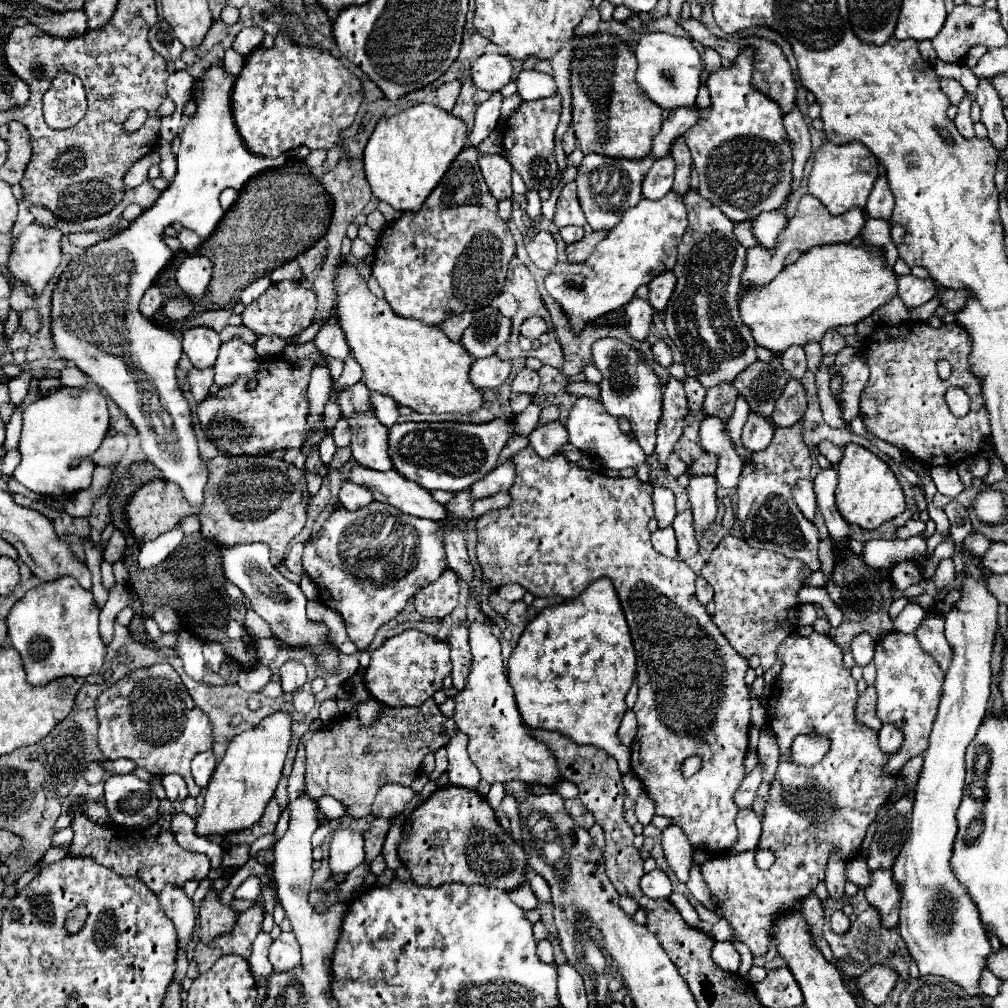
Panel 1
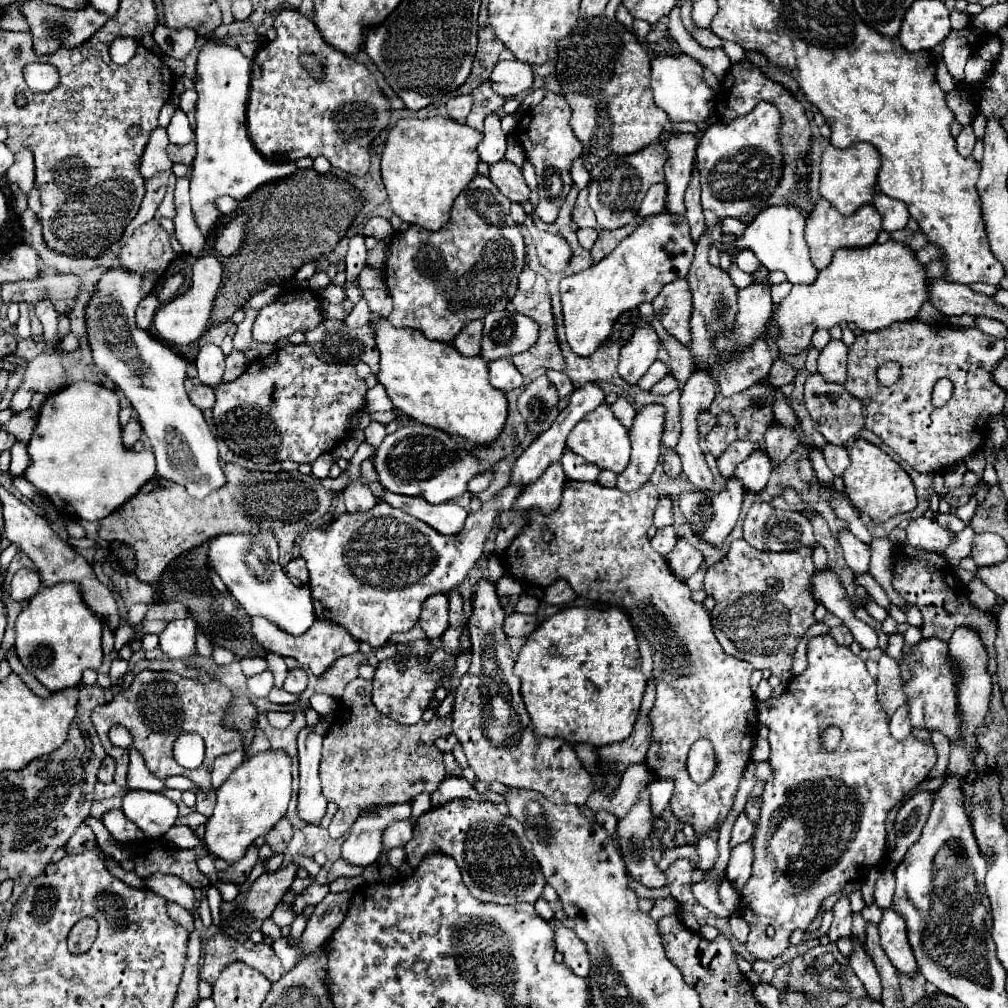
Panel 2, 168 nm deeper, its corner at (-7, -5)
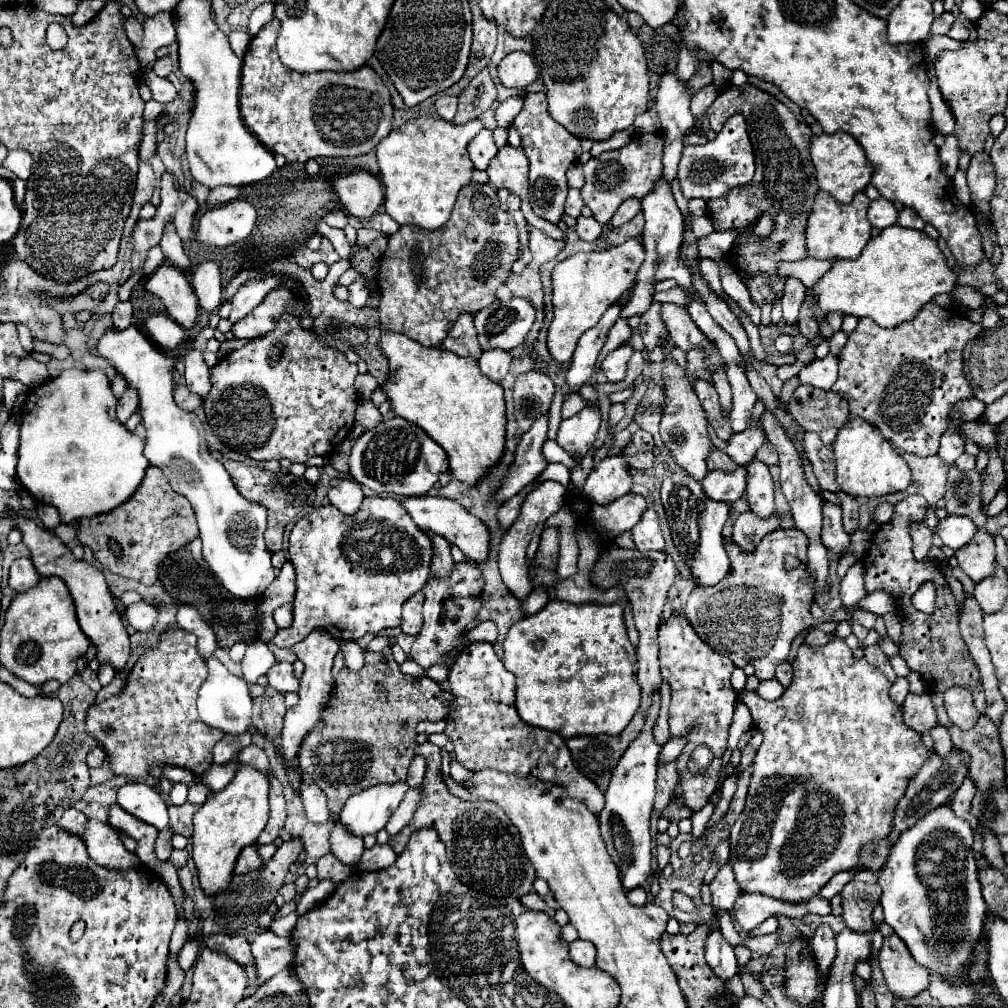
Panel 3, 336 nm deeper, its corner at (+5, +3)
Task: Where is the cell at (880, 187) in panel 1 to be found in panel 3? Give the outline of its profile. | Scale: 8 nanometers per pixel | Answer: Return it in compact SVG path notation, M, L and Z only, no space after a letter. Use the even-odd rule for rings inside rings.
M878 197L876 201L870 203L870 207L868 207L868 221L872 223L872 227L884 229L884 227L894 225L896 219L898 219L898 211L896 211L892 201L888 201L884 197Z

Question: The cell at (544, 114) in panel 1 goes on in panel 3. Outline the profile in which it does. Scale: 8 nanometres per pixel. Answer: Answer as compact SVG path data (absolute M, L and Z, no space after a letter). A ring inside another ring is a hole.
M544 93L526 95L524 107L514 119L514 127L522 137L522 149L530 161L530 205L538 217L558 223L564 213L564 201L568 191L564 173L568 165L578 161L582 153L580 141L550 117Z

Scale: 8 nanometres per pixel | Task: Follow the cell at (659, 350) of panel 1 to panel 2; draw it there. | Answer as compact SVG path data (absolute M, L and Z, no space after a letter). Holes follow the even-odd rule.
M654 361L654 365L650 365L650 369L642 375L642 379L638 381L640 389L650 389L652 385L656 385L662 377L666 375L666 367L662 361Z

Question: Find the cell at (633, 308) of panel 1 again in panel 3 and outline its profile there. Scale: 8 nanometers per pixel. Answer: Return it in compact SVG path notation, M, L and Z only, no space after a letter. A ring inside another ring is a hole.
M622 343L618 349L614 349L604 361L602 361L602 371L608 381L622 381L626 375L626 363L632 355L632 345Z

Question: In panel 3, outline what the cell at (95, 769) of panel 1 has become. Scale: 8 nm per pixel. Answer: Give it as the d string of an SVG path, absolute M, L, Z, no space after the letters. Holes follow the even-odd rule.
M94 747L94 749L88 751L88 767L92 767L92 769L102 767L104 759L106 759L106 753L104 753L102 747Z

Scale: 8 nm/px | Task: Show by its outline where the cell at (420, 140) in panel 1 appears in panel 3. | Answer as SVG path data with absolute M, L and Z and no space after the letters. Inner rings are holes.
M430 115L394 127L388 137L376 145L386 213L400 225L418 225L422 229L442 227L450 219L458 191L472 179L474 165L468 157L466 145L482 129L484 123L480 119L454 125Z

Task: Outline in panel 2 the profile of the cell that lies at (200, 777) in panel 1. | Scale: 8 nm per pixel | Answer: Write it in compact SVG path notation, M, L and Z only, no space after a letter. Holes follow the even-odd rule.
M238 749L238 751L232 751L224 757L218 757L216 763L214 763L214 769L212 769L212 785L214 789L218 789L226 779L228 775L244 761L244 751Z

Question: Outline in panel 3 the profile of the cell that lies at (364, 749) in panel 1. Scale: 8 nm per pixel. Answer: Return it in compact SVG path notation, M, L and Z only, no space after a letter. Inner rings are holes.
M390 647L386 655L366 651L366 665L360 671L352 673L346 667L340 671L318 727L302 741L300 769L304 781L316 783L326 793L330 815L336 819L350 795L378 783L394 785L406 781L408 767L416 755L416 725L422 721L442 721L448 715L450 703L452 693L448 687L428 677L400 673ZM374 677L388 677L388 697L376 693ZM358 747L360 751L346 751Z

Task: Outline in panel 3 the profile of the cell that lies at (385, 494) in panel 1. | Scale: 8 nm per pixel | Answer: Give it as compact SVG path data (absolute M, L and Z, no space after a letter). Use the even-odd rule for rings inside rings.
M426 495L426 497L404 497L400 501L400 505L406 509L406 513L414 519L414 523L422 531L432 531L436 535L442 535L452 545L460 547L460 551L470 561L478 561L478 563L486 561L486 557L488 557L488 527L478 517L468 513L458 501L446 499L446 497L430 497L430 495Z

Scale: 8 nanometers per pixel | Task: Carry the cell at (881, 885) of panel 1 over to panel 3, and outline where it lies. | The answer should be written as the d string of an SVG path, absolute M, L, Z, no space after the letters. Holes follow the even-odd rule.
M896 933L884 937L884 945L878 953L878 961L884 979L888 983L888 989L894 995L908 999L928 987L930 981L928 971L916 965L916 961L908 953L908 947L904 945L904 941L900 941L900 937L896 937Z

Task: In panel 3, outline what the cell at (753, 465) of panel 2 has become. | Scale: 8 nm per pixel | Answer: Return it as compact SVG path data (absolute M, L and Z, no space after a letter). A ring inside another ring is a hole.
M738 465L734 469L734 473L724 473L724 471L710 471L704 481L704 493L714 499L714 501L726 501L726 503L734 503L736 499L740 499L744 495L746 489L746 479L748 479L748 471L744 465Z

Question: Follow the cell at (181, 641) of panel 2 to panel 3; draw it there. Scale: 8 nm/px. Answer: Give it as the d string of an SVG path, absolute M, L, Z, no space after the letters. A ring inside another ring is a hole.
M144 601L126 607L126 623L142 633L150 631L156 625L158 615L160 615L160 611L154 605L144 603Z

